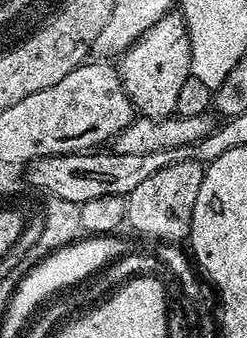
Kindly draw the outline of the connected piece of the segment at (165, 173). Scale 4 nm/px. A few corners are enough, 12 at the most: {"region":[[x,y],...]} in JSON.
{"region":[[177,161],[125,196],[125,224],[185,242],[203,162]]}

